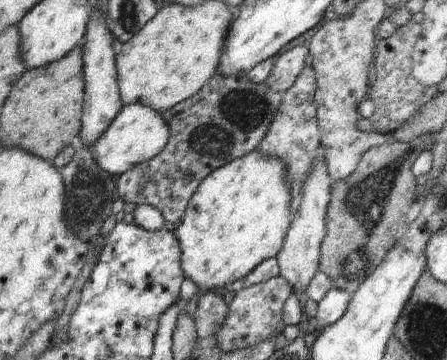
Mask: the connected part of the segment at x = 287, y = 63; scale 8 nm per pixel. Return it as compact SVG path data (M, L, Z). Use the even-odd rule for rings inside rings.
M306 44L280 53L265 84L281 94L290 89L306 65L308 53Z

